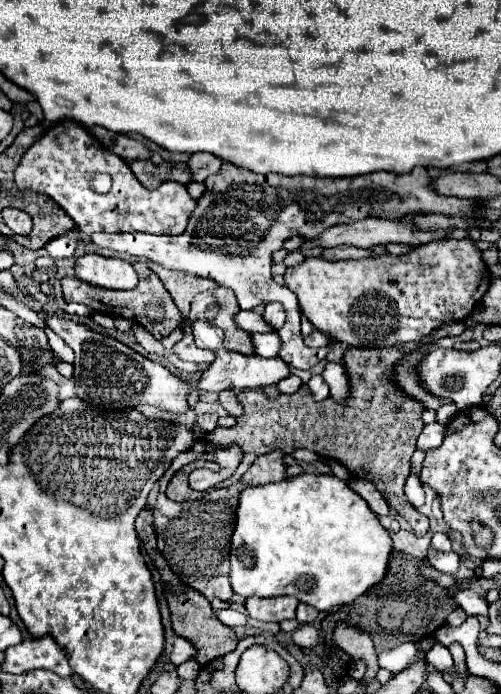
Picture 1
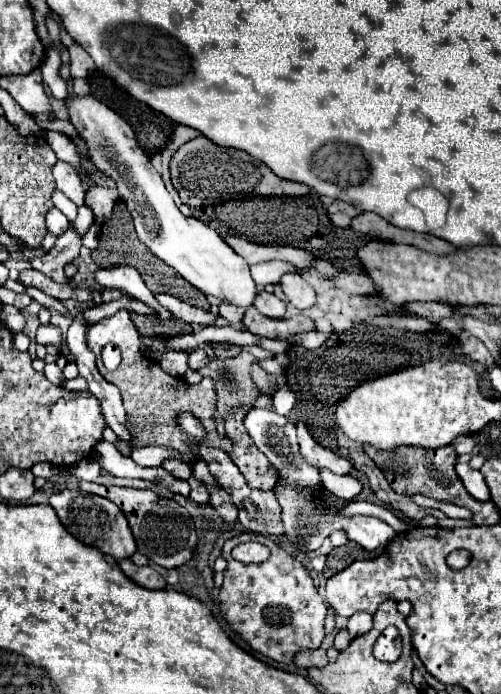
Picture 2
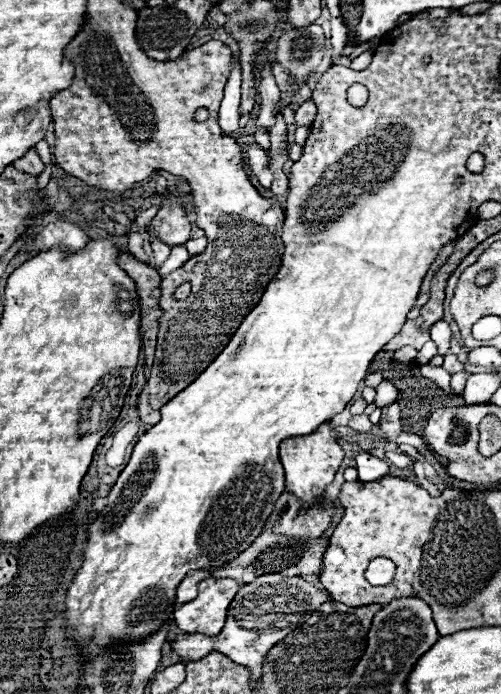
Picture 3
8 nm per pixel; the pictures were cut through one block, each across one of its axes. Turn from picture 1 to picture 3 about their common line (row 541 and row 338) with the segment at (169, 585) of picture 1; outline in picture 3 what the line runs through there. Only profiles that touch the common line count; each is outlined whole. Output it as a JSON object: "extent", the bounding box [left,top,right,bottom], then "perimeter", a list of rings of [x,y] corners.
{"extent":[118,252,162,372],"perimeter":[[[122,252],[118,256],[120,268],[128,272],[128,276],[136,282],[136,292],[140,298],[142,308],[142,320],[140,320],[140,334],[142,334],[142,346],[144,346],[144,362],[146,372],[152,368],[154,362],[154,346],[156,346],[156,334],[158,334],[158,318],[162,316],[162,310],[158,306],[160,298],[160,274],[156,268],[140,262],[128,252]]]}

